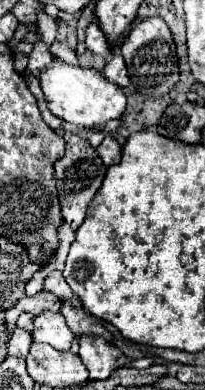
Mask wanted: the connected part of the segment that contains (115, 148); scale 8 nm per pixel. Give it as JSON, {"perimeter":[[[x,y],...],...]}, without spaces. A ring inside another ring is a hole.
{"perimeter":[[[105,136],[105,140],[101,142],[101,146],[97,148],[97,154],[101,156],[101,160],[111,166],[111,164],[117,164],[121,160],[121,146],[119,142],[113,138],[113,136]]]}

